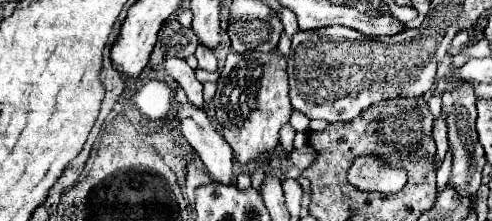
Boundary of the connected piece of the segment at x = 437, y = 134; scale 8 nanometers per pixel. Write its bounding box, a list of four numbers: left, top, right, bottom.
[434,109,448,161]

